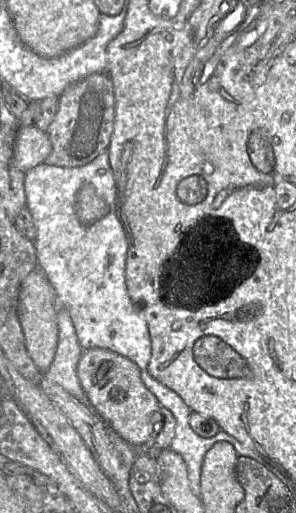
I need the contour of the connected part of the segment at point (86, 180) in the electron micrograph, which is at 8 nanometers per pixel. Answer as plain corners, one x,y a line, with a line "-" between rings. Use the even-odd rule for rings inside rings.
103,152
102,154
99,154
95,159
93,159
91,162
78,166
78,167
59,167
56,165
50,165
47,163
41,163
28,171
24,172
24,192
25,192
25,197
26,197
26,206
29,209
35,227
36,227
36,237
33,240
34,247
36,250
36,257
37,257
37,263
38,263
38,268
44,273
46,276
47,280
51,284
55,295
57,297
57,300
59,301
59,304
69,313
69,316
71,318
72,324
74,326
78,342
80,346
82,347
83,350
91,349
91,348
101,348
105,349
108,351
111,351
113,353
116,353
118,355
121,355
132,362
134,362
139,369
140,372
140,378
146,389
151,392
159,402
159,404
163,407
169,410
174,418
175,418
175,432
174,432
174,437
171,441
170,447
168,449
180,454
182,458
184,459
187,470
188,470
188,476
189,476
189,483
190,483
190,489
191,492
194,496
199,496
200,495
200,473
201,473
201,466
202,462
204,459
204,456
206,452
217,442
227,442
233,446
235,449
236,453
238,456
244,456
251,458
259,463
265,463
262,458
253,450
245,447
243,444
241,444
239,441
237,441
234,437
228,435
224,431
218,432
215,436
211,438
203,438
198,436
193,432
193,430
190,427
189,424
189,419
190,419
190,413
191,411
189,408
185,405
185,403
182,401
182,399
173,391
169,390
162,384
160,384
158,381
153,379
148,371
147,371
147,366
148,362
150,360
151,356
151,348
150,348
150,341
149,341
149,336
147,333
147,330
145,326
143,325
142,321
140,318
137,316
137,314
134,311
134,308
132,306
132,303
130,301
130,298
128,296
127,292
127,287
125,283
125,264
126,264
126,256
127,256
127,240
125,236
125,232
123,229
123,226
121,222
119,221
119,218
117,216
117,210
116,210
116,187
115,187
115,182
114,178
111,172
111,168
109,165
109,157
107,152

